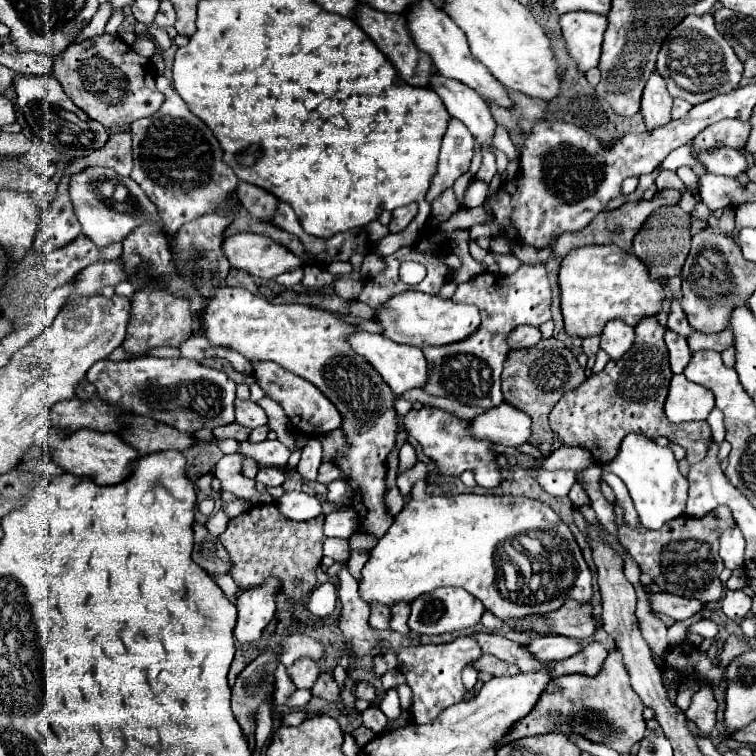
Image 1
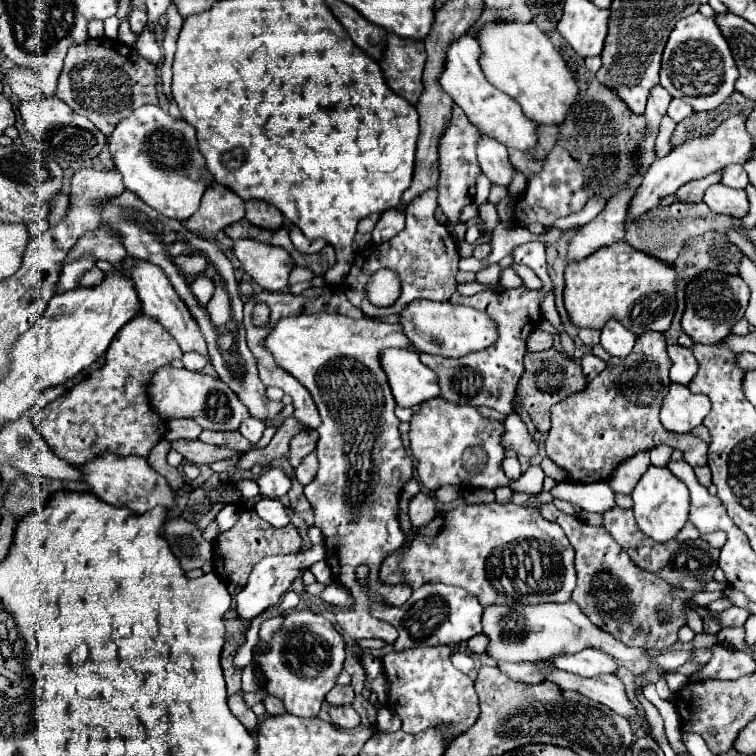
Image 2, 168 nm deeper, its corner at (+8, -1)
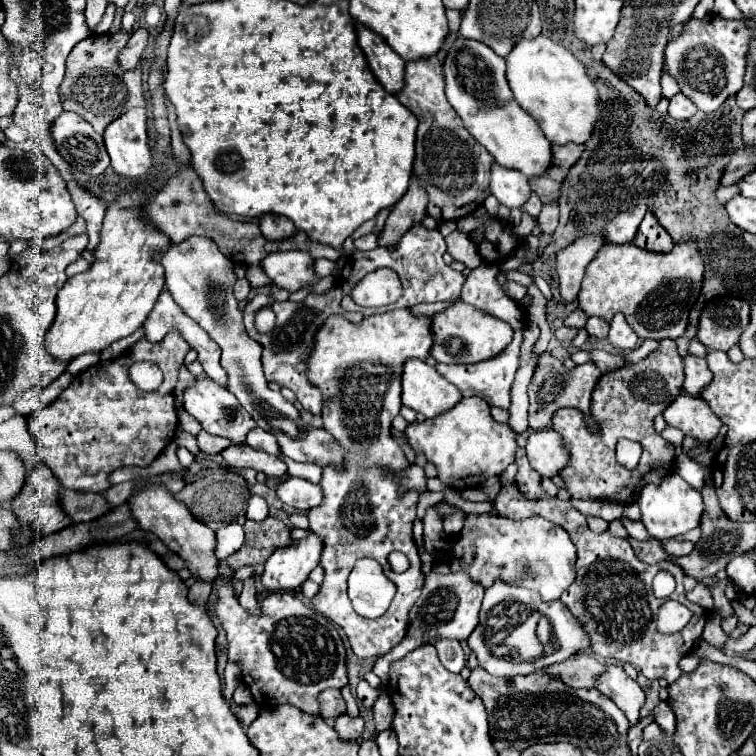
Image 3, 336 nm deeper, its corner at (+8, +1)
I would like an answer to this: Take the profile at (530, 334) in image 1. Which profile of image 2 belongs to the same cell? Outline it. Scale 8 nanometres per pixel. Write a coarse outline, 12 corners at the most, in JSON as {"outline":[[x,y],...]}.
{"outline":[[535,328],[527,336],[527,350],[547,350],[553,346],[551,334]]}

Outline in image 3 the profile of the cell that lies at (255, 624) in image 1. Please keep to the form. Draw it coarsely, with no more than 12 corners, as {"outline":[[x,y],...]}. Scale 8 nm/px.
{"outline":[[315,532],[275,550],[261,576],[269,592],[299,588],[319,564]]}

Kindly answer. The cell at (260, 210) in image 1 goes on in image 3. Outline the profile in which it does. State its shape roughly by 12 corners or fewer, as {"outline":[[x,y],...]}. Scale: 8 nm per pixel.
{"outline":[[283,216],[259,218],[267,240],[291,238],[295,224]]}

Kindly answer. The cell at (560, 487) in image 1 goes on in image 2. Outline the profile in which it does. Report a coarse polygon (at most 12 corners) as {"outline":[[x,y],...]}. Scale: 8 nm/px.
{"outline":[[559,482],[553,498],[603,514],[613,508],[605,482]]}

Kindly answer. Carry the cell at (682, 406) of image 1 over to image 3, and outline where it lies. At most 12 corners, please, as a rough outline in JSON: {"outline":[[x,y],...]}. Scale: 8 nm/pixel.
{"outline":[[677,396],[663,412],[669,426],[705,452],[723,426],[703,398]]}

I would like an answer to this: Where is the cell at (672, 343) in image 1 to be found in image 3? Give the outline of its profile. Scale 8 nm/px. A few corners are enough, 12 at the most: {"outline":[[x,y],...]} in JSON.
{"outline":[[685,356],[685,392],[699,398],[711,382],[703,358]]}

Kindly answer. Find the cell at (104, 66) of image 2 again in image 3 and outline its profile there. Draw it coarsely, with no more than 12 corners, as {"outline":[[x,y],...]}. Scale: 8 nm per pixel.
{"outline":[[131,32],[75,44],[59,88],[63,110],[103,130],[145,106],[141,70],[117,56]]}

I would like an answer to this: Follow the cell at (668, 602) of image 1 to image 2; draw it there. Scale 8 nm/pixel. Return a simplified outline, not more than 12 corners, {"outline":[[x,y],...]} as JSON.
{"outline":[[731,606],[723,612],[707,612],[721,630],[743,626],[749,610]]}

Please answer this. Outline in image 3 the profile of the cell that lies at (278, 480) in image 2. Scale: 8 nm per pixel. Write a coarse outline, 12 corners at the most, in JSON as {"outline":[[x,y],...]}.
{"outline":[[289,478],[277,488],[287,506],[309,512],[323,500],[319,486]]}

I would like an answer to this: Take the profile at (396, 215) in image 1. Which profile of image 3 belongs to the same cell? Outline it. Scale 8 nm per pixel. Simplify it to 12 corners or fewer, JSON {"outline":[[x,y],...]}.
{"outline":[[367,234],[355,240],[357,250],[377,248],[377,234]]}

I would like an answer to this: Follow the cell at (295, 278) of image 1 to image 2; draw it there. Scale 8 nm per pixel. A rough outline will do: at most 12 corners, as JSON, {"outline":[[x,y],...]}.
{"outline":[[293,268],[289,284],[311,280],[313,274],[307,268]]}

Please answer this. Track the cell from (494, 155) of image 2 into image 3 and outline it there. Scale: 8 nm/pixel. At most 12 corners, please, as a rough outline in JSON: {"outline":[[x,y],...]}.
{"outline":[[493,164],[491,194],[507,208],[523,208],[529,178]]}

